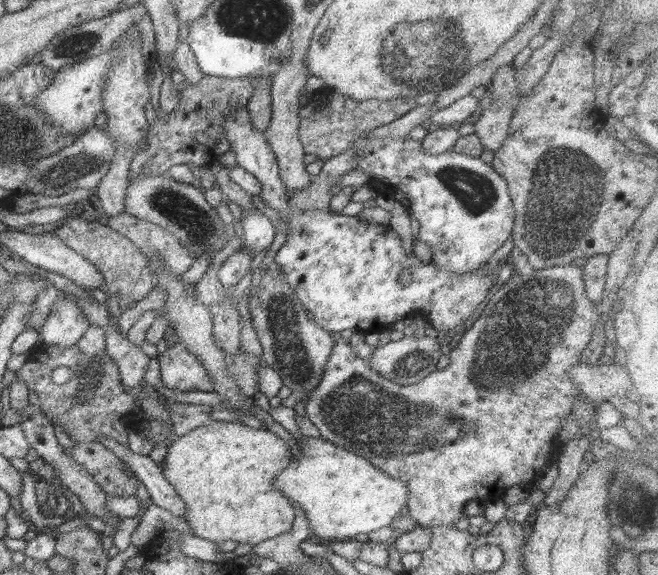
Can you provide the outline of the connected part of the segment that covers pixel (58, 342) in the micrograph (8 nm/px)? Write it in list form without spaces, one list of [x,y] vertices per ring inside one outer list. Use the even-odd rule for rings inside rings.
[[[63,298],[54,303],[54,308],[47,315],[41,328],[40,342],[44,346],[73,348],[91,325],[75,300]]]

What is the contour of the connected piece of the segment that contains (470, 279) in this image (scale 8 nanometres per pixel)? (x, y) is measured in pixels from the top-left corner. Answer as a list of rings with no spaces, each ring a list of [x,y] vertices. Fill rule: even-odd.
[[[326,209],[286,215],[285,218],[287,237],[276,253],[275,262],[285,279],[294,287],[300,302],[314,315],[313,320],[330,333],[352,329],[365,333],[381,332],[398,320],[424,317],[432,333],[438,337],[452,336],[452,332],[456,332],[464,322],[470,320],[472,314],[476,314],[480,304],[488,299],[488,292],[497,287],[497,273],[490,272],[488,266],[482,265],[468,274],[454,274],[430,262],[424,264],[415,255],[408,256],[402,247],[402,240],[389,224],[364,222],[358,217],[340,215]],[[404,269],[408,269],[412,276],[408,287],[398,283]]]

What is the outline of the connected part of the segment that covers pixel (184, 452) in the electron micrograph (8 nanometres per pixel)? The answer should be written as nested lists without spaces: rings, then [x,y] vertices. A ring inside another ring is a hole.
[[[210,421],[204,426],[191,430],[190,432],[172,440],[171,444],[167,447],[167,453],[161,465],[163,467],[164,476],[185,502],[187,512],[183,518],[185,518],[197,537],[209,540],[216,544],[222,544],[227,540],[236,540],[239,544],[257,545],[269,538],[280,536],[280,534],[288,532],[292,528],[295,519],[295,506],[292,506],[292,502],[289,497],[284,496],[279,490],[276,490],[273,487],[273,482],[276,480],[278,474],[280,474],[280,472],[282,472],[291,463],[293,458],[292,449],[293,448],[290,448],[288,443],[284,442],[284,439],[278,437],[277,434],[268,431],[268,429],[260,429],[253,423],[248,425],[238,421]]]

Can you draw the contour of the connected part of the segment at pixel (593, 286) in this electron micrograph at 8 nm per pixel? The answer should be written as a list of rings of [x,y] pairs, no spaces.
[[[595,254],[586,259],[586,264],[580,267],[585,280],[585,295],[599,309],[605,291],[609,255]]]

